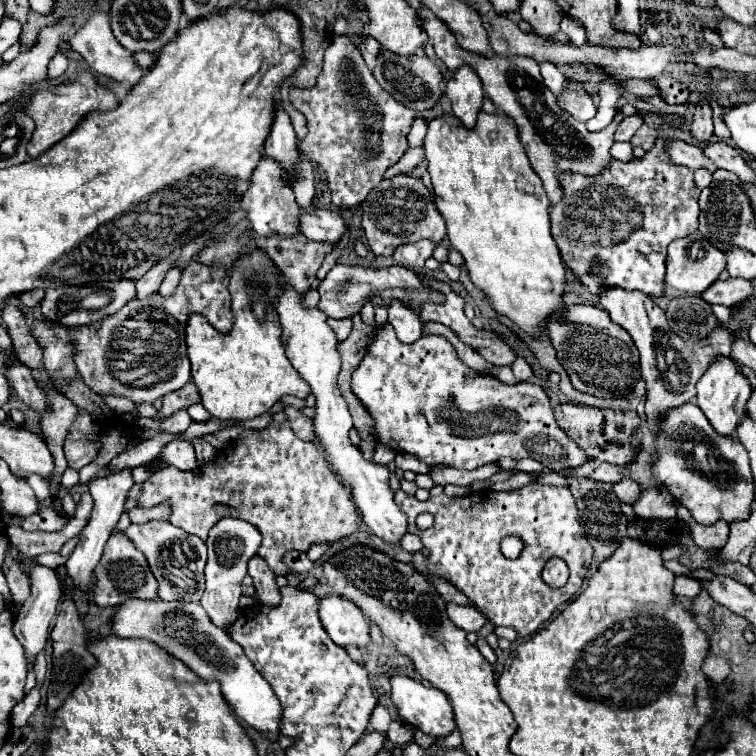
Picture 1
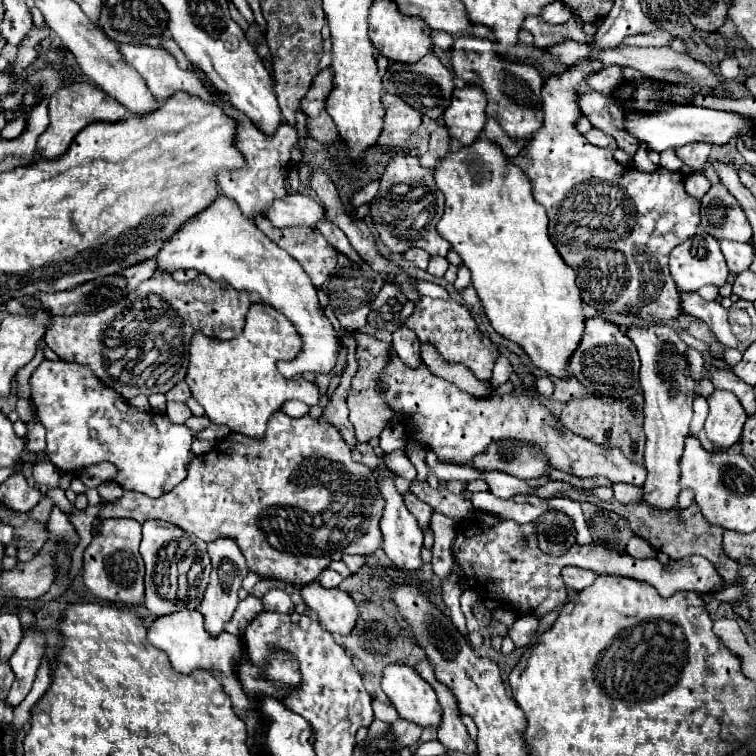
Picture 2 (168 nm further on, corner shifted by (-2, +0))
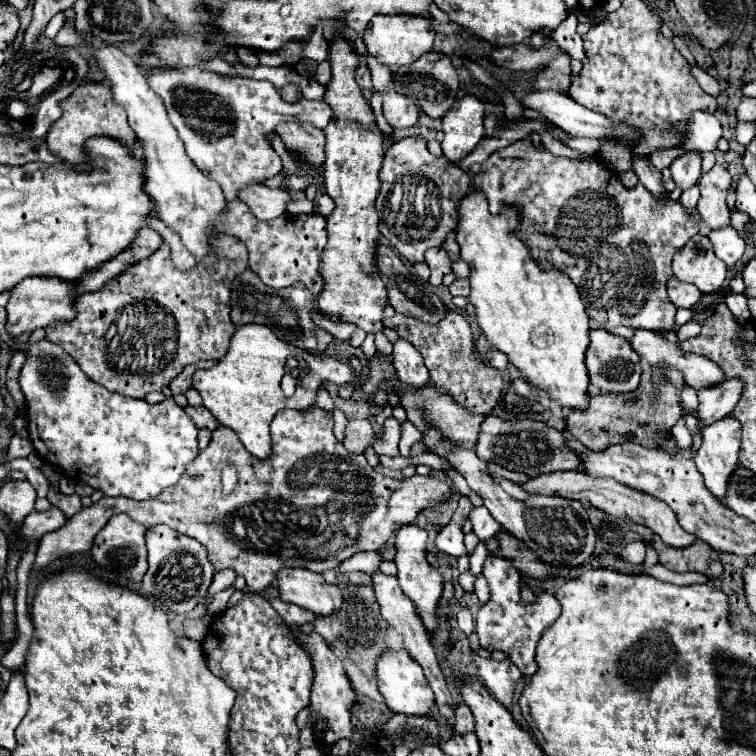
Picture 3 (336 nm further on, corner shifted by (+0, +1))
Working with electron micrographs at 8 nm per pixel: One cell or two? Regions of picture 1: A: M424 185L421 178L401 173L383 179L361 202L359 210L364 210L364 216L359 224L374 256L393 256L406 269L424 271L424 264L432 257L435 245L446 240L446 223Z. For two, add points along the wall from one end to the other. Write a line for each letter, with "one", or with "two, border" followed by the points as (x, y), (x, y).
A: two, border (434, 245), (428, 239), (402, 243), (393, 252), (393, 255)

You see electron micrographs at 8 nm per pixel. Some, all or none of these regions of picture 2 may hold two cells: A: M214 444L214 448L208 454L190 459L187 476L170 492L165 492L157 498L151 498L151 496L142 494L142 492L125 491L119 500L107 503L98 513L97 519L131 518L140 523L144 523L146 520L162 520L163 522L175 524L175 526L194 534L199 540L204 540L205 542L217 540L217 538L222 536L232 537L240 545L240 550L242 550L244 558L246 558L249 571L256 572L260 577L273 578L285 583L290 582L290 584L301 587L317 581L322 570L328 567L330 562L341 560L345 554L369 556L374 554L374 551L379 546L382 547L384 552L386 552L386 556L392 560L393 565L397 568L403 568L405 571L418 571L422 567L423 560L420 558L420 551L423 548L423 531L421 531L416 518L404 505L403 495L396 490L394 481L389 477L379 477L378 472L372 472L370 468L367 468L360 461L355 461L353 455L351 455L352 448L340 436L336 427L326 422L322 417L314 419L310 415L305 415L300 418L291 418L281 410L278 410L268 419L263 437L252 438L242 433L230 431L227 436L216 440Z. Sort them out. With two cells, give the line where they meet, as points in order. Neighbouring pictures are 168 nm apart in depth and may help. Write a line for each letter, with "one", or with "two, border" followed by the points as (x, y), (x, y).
A: two, border (379, 477), (376, 481), (376, 487), (383, 500), (378, 522), (381, 545)

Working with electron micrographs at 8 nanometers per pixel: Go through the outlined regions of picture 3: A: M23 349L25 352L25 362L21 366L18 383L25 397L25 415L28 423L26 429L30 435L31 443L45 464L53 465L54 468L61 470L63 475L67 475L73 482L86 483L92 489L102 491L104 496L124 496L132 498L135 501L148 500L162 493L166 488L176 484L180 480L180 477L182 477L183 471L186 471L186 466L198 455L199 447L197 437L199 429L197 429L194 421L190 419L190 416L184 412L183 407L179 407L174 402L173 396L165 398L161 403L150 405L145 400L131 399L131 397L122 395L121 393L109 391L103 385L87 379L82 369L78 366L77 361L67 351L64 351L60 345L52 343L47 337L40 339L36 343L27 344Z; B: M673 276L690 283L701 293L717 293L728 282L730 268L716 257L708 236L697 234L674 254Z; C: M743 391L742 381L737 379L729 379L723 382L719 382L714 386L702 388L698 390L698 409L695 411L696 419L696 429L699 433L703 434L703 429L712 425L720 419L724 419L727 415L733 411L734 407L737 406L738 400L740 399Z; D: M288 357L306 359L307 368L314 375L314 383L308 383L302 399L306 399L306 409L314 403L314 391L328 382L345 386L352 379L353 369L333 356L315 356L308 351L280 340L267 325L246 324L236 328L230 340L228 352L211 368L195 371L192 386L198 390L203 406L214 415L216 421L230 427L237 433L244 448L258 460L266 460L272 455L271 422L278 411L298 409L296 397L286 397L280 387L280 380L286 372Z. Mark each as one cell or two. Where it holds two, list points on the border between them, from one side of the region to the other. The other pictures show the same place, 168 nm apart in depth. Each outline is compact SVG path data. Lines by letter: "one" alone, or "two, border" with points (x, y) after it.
A: one
B: one
C: one
D: one

